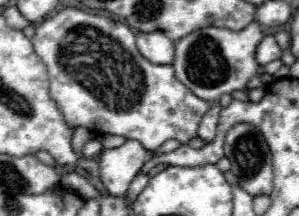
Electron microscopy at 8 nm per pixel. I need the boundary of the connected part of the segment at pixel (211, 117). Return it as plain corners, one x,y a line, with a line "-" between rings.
216,102
216,104
212,104
210,110
204,114
204,118
202,118
202,122
200,122
200,128
198,128
198,136
200,136
204,142
212,142
212,140
214,140
220,110
222,110
222,106

